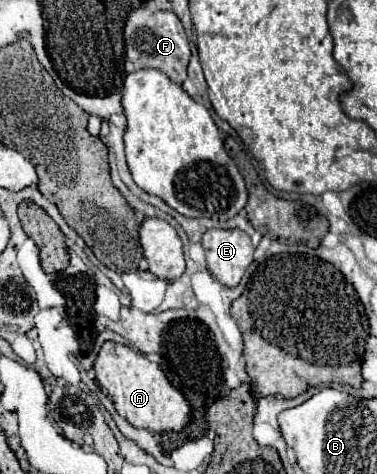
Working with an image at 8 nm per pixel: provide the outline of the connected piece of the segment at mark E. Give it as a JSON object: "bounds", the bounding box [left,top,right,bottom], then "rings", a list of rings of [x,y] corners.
{"bounds":[202,230,254,286],"rings":[[[208,230],[202,236],[208,272],[224,286],[236,286],[252,264],[254,246],[242,230]]]}

